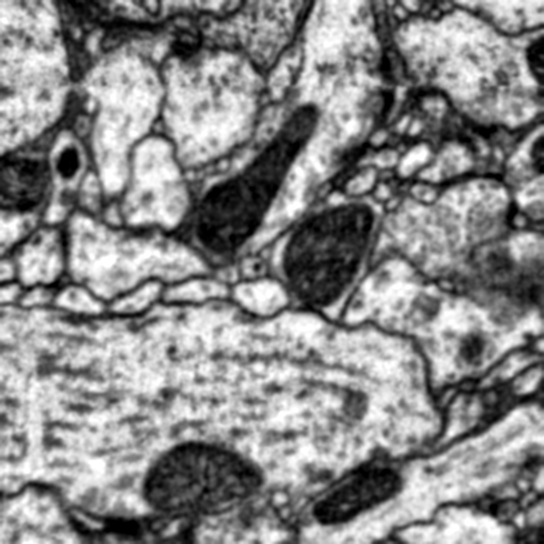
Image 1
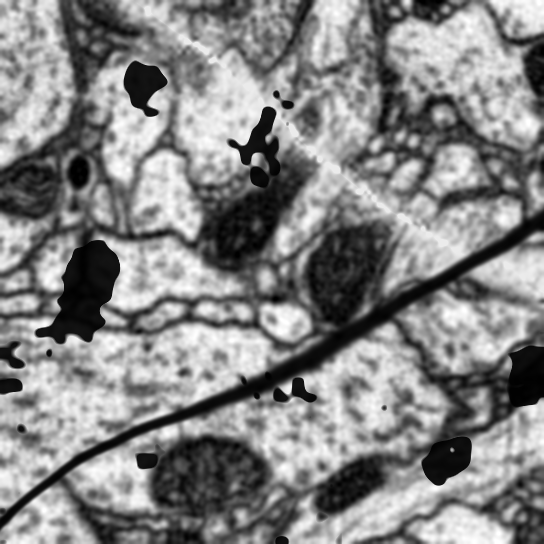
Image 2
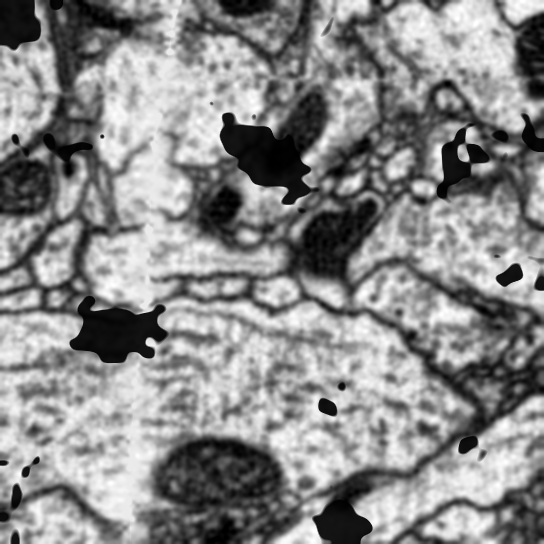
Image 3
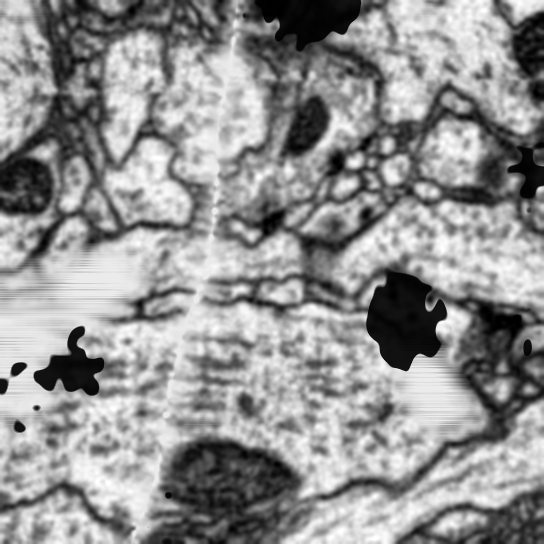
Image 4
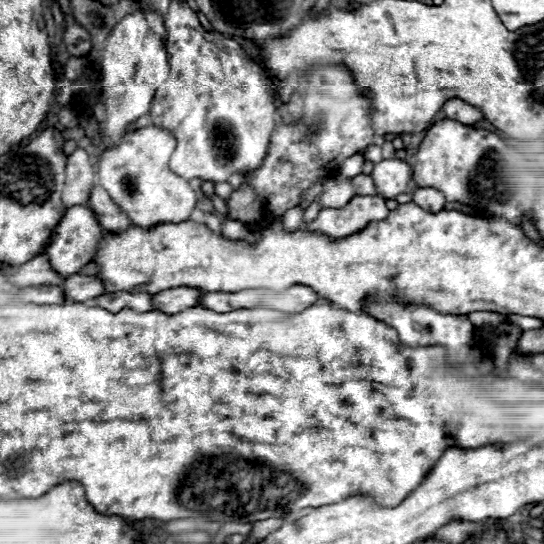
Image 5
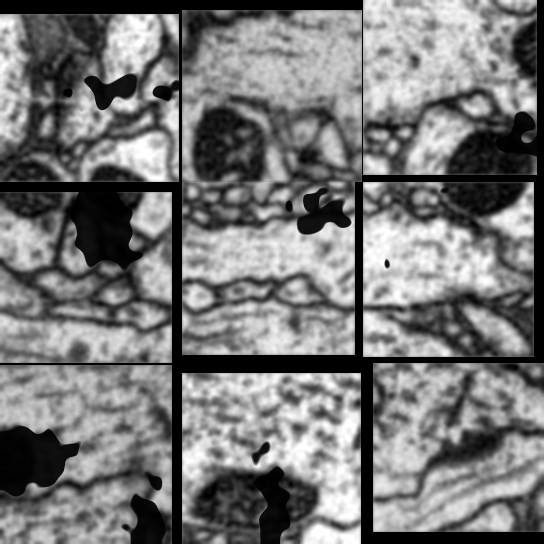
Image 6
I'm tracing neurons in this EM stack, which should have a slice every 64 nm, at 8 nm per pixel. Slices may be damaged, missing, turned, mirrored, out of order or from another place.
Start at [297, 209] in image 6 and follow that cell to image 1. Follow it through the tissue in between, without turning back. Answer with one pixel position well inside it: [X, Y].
[364, 182]

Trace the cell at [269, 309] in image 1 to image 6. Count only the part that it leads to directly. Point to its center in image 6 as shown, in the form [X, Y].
[297, 292]

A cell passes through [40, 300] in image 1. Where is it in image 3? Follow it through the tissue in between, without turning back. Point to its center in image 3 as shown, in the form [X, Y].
[56, 299]

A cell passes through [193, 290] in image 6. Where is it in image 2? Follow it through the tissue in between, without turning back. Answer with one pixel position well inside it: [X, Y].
[168, 311]

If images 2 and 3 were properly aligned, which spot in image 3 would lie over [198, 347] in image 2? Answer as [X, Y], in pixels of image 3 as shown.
[182, 321]

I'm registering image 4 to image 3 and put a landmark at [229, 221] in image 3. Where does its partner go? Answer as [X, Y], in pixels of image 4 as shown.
[226, 221]

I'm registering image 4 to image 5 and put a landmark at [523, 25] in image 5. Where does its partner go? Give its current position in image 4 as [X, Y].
[524, 19]

